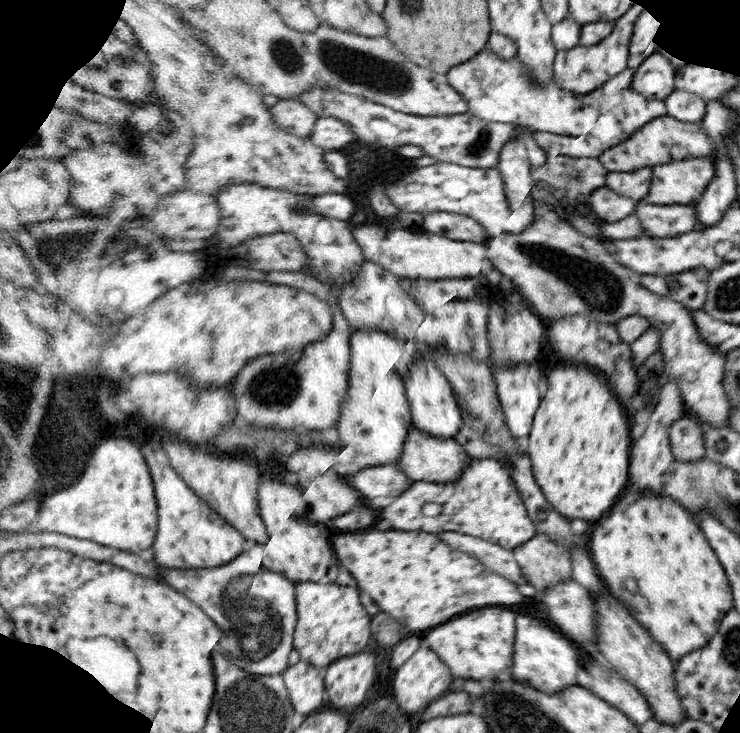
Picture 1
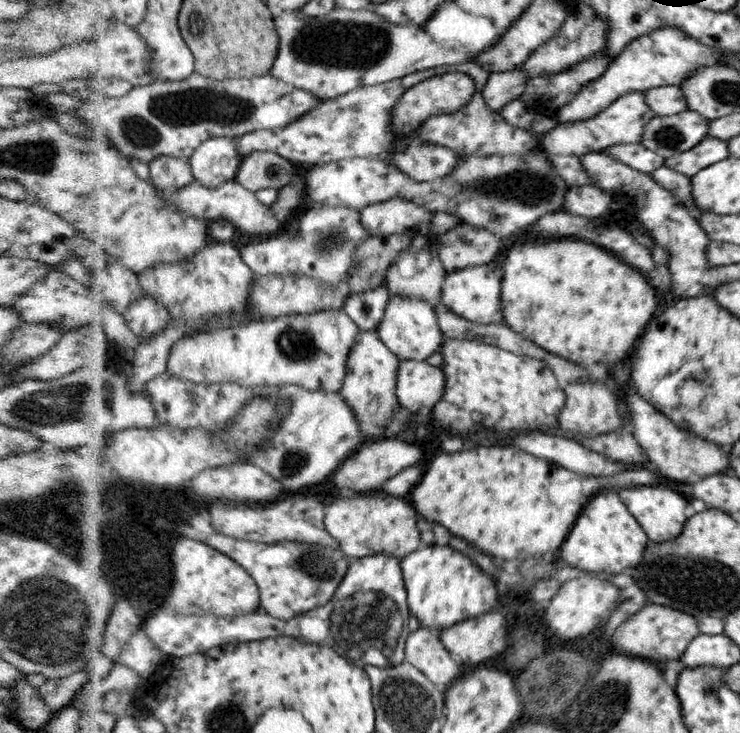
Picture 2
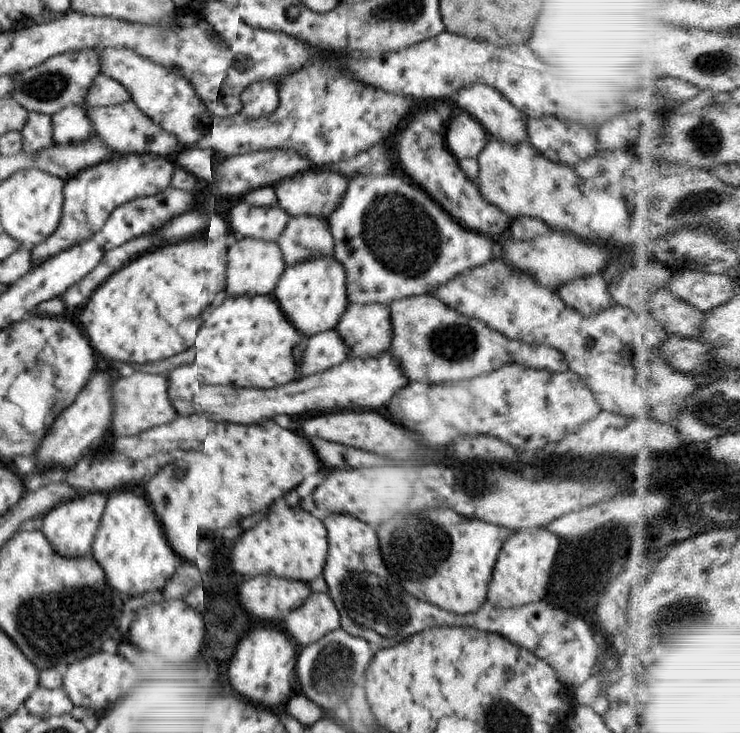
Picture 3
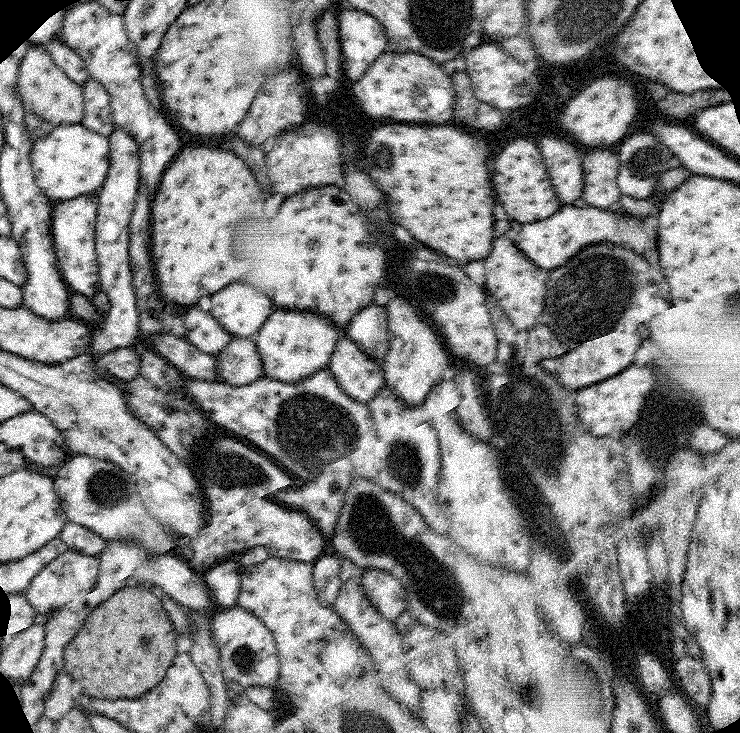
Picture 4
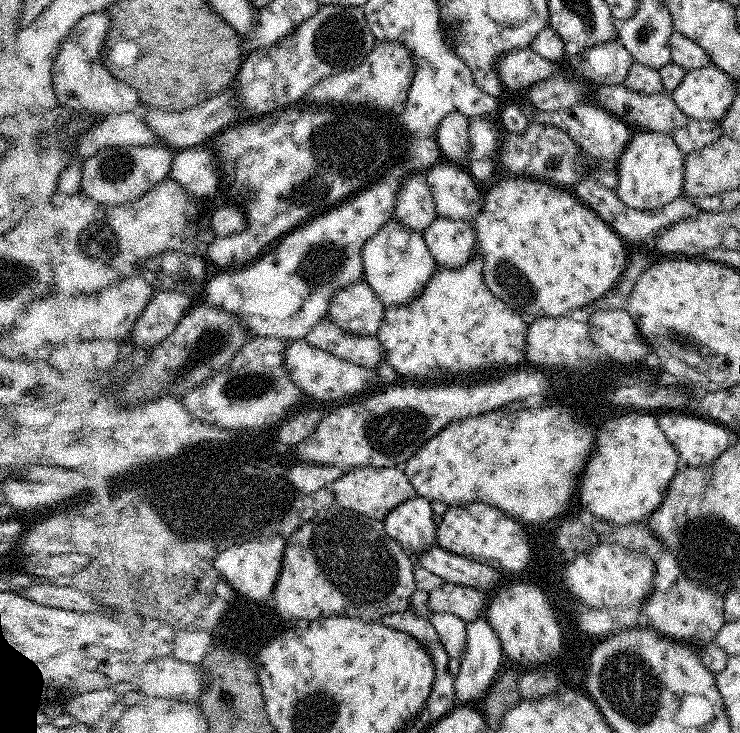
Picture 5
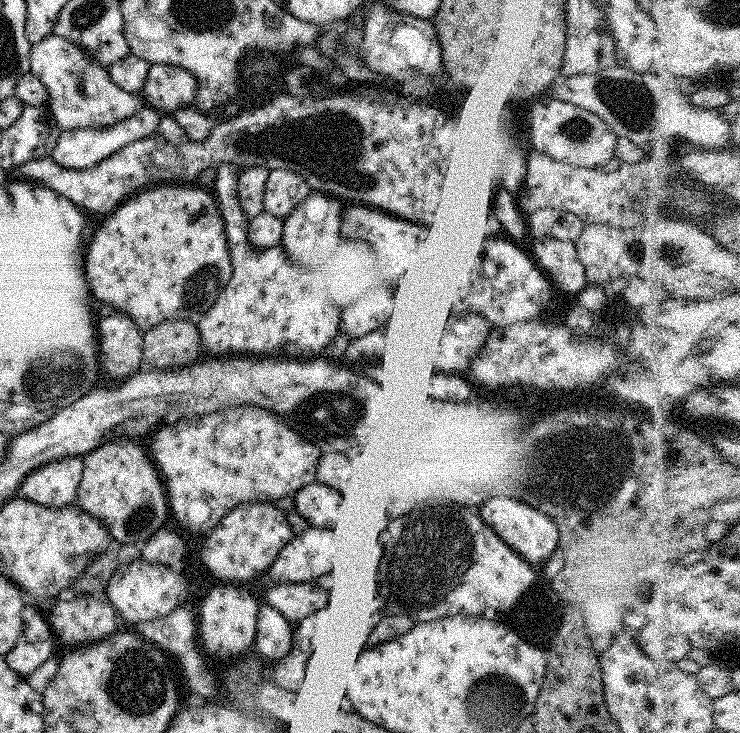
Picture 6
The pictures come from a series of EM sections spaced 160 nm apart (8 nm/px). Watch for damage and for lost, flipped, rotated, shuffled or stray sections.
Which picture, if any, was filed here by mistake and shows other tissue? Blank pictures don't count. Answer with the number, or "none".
none

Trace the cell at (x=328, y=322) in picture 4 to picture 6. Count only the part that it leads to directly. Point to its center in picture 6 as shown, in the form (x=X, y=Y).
(x=313, y=232)

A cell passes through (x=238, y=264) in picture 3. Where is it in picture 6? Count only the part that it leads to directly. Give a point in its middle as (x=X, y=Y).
(x=265, y=232)

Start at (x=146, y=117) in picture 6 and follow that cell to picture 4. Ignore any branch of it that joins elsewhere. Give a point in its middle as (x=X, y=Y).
(x=74, y=222)

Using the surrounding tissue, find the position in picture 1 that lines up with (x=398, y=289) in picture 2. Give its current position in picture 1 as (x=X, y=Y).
(x=443, y=316)

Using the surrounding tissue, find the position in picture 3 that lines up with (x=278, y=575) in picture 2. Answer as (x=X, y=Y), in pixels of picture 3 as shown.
(x=465, y=567)

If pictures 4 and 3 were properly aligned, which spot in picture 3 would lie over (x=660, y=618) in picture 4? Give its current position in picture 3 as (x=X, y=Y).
(x=726, y=502)

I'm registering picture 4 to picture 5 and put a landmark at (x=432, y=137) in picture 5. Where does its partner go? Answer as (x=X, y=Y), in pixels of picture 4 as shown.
(x=156, y=373)

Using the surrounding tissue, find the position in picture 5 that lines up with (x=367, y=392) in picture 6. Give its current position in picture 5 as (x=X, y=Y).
(x=349, y=409)

